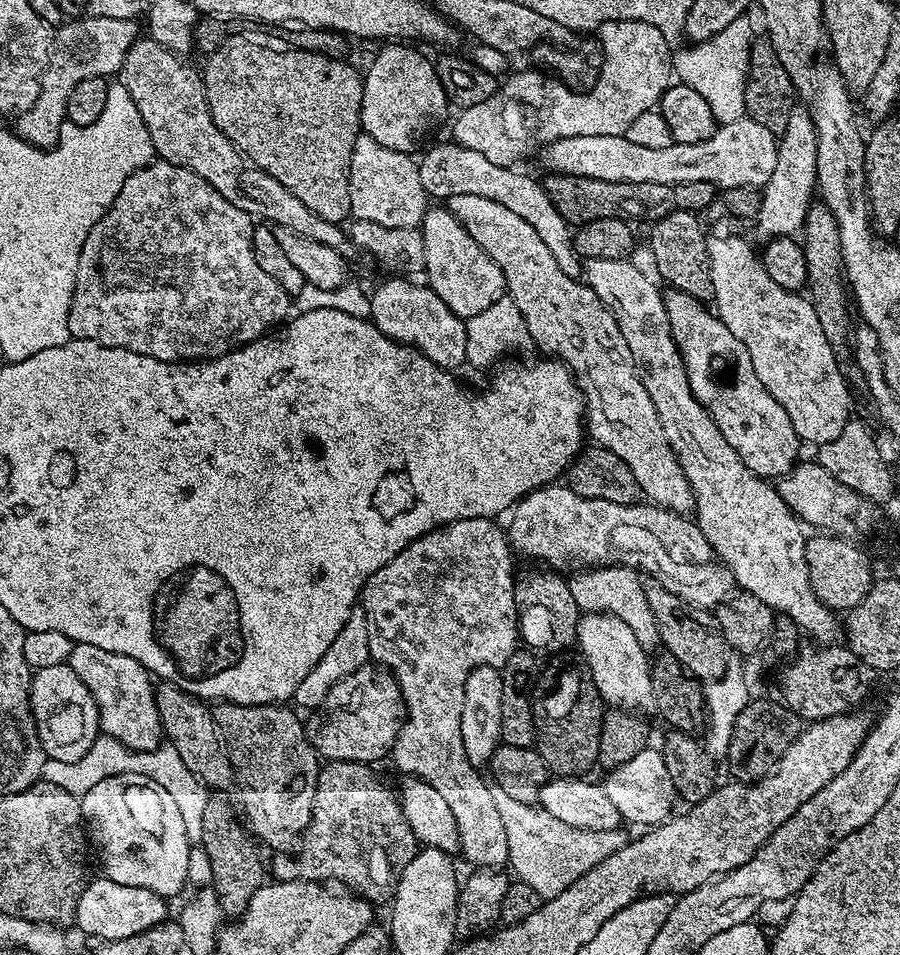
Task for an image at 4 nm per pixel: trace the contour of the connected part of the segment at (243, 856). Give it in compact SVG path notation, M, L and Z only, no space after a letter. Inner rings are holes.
M210 800L203 815L199 841L210 860L213 875L210 887L216 891L221 913L228 918L242 915L246 906L250 906L250 898L254 898L254 890L258 890L266 880L264 860L260 857L261 845L254 839L251 831L248 831L238 818L237 820L226 803Z

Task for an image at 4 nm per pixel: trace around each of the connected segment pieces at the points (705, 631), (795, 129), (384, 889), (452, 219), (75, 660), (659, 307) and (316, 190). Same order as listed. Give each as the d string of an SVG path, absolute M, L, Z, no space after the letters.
M645 579L643 586L646 602L650 602L650 610L654 613L654 622L658 622L658 634L665 653L676 658L700 682L718 680L729 671L730 649L711 611L678 598L678 594L670 594L670 590L666 590L666 586L662 586L657 580Z
M797 106L790 114L790 123L786 125L786 130L778 137L774 174L770 174L767 184L760 192L760 213L754 228L764 238L792 236L803 229L804 219L814 203L814 193L817 191L817 154L816 127L812 125L811 114L807 107Z
M329 760L321 767L312 817L298 845L300 857L288 868L289 877L338 880L376 906L395 896L402 870L417 854L418 841L406 822L399 795L380 781L374 769L352 760Z
M429 207L424 213L422 231L426 242L426 283L461 320L468 321L472 316L490 310L494 303L504 300L506 278L498 262L494 262L494 258L490 258L490 254L486 254L486 250L482 250L474 238L470 238L456 215L449 212L447 207Z
M73 643L68 659L70 670L78 674L96 703L98 728L103 735L122 742L134 752L153 752L165 739L158 714L153 677L134 658L102 650L102 646Z
M625 258L623 260L584 260L582 266L584 266L583 279L586 281L589 288L594 290L594 294L598 294L600 301L609 308L614 314L614 318L618 322L618 330L622 330L622 338L626 338L626 346L630 346L630 358L634 358L634 366L638 370L638 378L642 378L642 386L646 386L646 394L650 394L650 402L654 402L654 410L658 410L658 418L662 422L662 430L668 436L668 441L673 450L676 451L676 456L680 460L680 466L684 469L684 473L687 474L688 480L692 483L692 491L696 497L696 506L694 509L694 519L699 524L702 534L706 534L706 538L710 542L710 546L716 551L716 555L719 556L721 562L727 566L728 571L732 573L735 583L740 584L745 593L749 596L756 596L767 608L772 609L773 613L780 614L785 612L798 627L804 632L809 632L813 641L819 642L821 645L828 646L833 643L832 640L836 635L841 635L842 628L836 625L837 613L833 609L826 607L823 602L817 598L814 594L814 590L810 586L810 570L808 569L806 562L806 546L804 541L806 539L806 528L802 523L799 516L795 512L790 510L790 506L786 506L786 502L780 496L779 491L775 487L772 488L767 479L763 476L755 476L752 471L746 466L746 462L742 462L742 458L734 450L734 446L730 446L730 442L726 442L726 438L722 438L722 430L718 430L718 426L714 422L714 418L710 418L710 414L705 408L699 404L694 398L694 394L690 390L690 382L688 381L688 375L684 369L684 360L680 357L680 352L676 348L676 343L672 337L672 327L670 326L670 318L666 314L666 306L664 305L664 297L661 289L656 289L657 281L653 279L651 275L647 276L642 269L636 264L631 264L631 259Z
M233 31L213 52L207 53L205 60L208 61L205 62L204 68L202 67L202 79L206 90L206 102L210 106L210 118L214 118L214 126L218 126L218 130L222 130L222 134L226 134L226 138L230 138L230 142L243 156L247 156L263 172L270 174L278 182L282 182L282 186L286 186L286 190L290 190L290 194L294 194L294 198L298 198L298 202L310 206L310 210L314 210L314 214L318 214L326 222L343 225L349 219L352 211L348 193L350 158L354 154L354 142L362 135L360 115L362 114L364 76L361 69L358 70L354 65L347 64L344 58L329 56L319 50L311 52L293 48L285 37L283 40L280 36L271 36L268 33L271 31L256 31L260 32Z

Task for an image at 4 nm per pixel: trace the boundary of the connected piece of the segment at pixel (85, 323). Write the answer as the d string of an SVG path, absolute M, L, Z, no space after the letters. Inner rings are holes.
M153 159L151 164L139 168L126 182L122 182L122 190L114 198L114 202L102 214L99 222L86 234L86 242L82 242L82 250L78 254L78 270L74 282L72 305L68 315L69 337L78 340L98 342L111 348L134 350L138 354L146 354L150 358L158 358L162 362L203 362L225 356L235 348L240 348L252 340L265 335L269 330L283 325L290 316L290 293L282 290L266 270L254 262L254 246L252 245L253 217L246 210L238 210L234 202L226 202L210 182L198 178L188 168L172 164L169 160Z

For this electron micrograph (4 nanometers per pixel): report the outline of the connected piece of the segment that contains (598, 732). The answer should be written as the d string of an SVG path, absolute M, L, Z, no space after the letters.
M560 658L557 664L552 664L549 668L545 667L541 671L535 685L532 694L532 709L534 710L534 726L536 727L536 742L535 750L538 755L542 758L542 762L547 766L549 773L556 778L580 778L593 767L597 767L600 755L598 754L598 742L602 738L602 722L604 721L604 713L606 711L606 705L604 699L600 697L600 691L598 686L594 686L594 678L588 672L587 667L583 663L577 662L577 664L571 664L570 661L564 660L568 658Z

